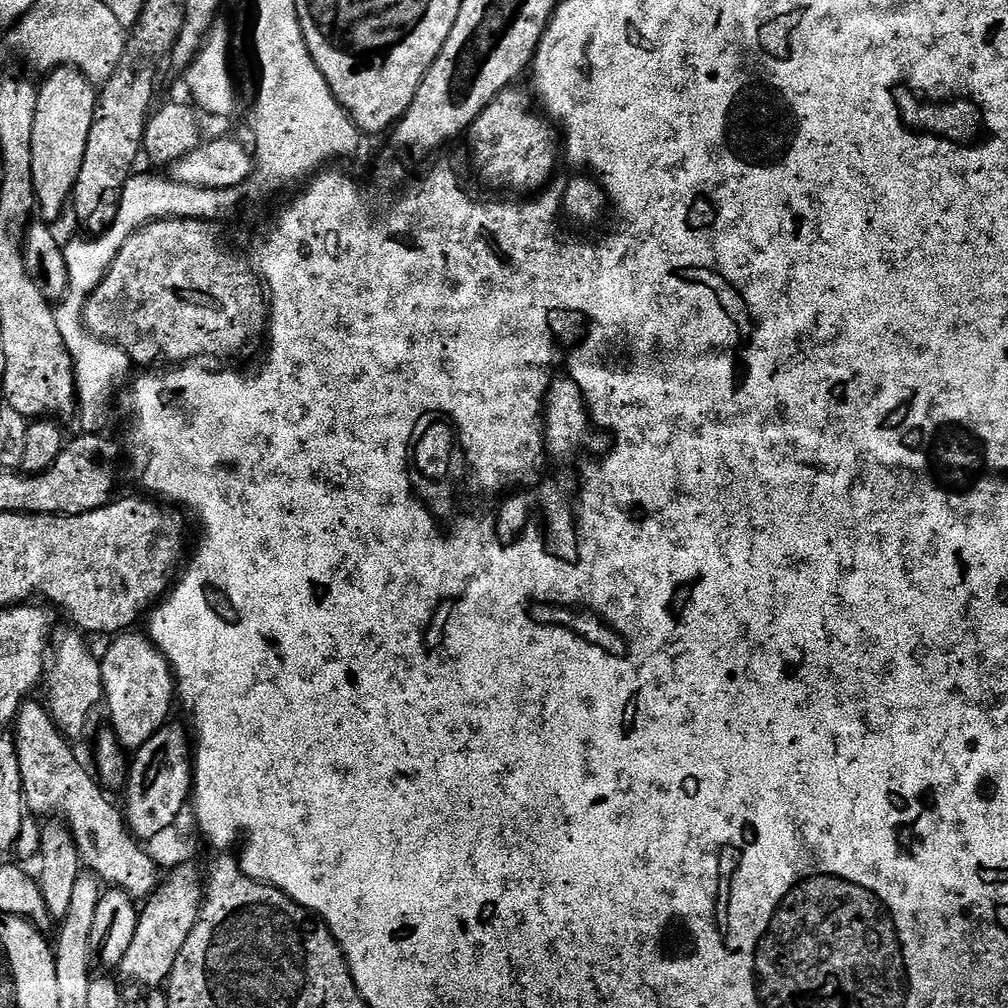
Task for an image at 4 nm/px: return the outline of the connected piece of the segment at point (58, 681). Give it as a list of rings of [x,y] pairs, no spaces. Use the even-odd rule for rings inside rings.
[[[79,631],[64,632],[54,640],[54,655],[50,660],[50,667],[46,672],[46,685],[48,684],[47,707],[52,713],[57,728],[64,733],[69,741],[77,742],[88,732],[92,724],[92,715],[96,707],[101,707],[104,699],[102,674],[98,656],[88,649],[88,644]]]

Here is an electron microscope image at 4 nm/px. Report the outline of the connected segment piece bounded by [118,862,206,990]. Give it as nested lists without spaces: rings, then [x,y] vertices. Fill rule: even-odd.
[[[189,862],[169,871],[163,883],[139,909],[140,917],[130,950],[126,950],[126,958],[122,958],[118,969],[125,981],[148,990],[159,989],[174,970],[174,962],[178,962],[178,954],[182,954],[182,946],[186,946],[186,938],[190,938],[190,930],[194,930],[200,907],[204,905],[206,884],[202,878],[200,881],[200,872],[194,865]]]

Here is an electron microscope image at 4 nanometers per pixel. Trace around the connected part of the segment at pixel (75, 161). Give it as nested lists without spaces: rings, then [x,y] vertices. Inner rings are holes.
[[[56,68],[39,81],[38,87],[34,139],[30,142],[30,150],[34,153],[32,173],[39,219],[53,222],[73,199],[82,160],[86,158],[86,146],[90,142],[90,126],[94,126],[98,88],[76,68]]]

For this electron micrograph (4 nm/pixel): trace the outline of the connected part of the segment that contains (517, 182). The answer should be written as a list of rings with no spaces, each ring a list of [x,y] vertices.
[[[509,86],[499,92],[472,124],[470,137],[472,160],[482,179],[500,188],[536,194],[557,175],[556,163],[562,160],[562,140],[557,125],[547,115],[532,112],[533,97],[529,96],[520,86]]]

